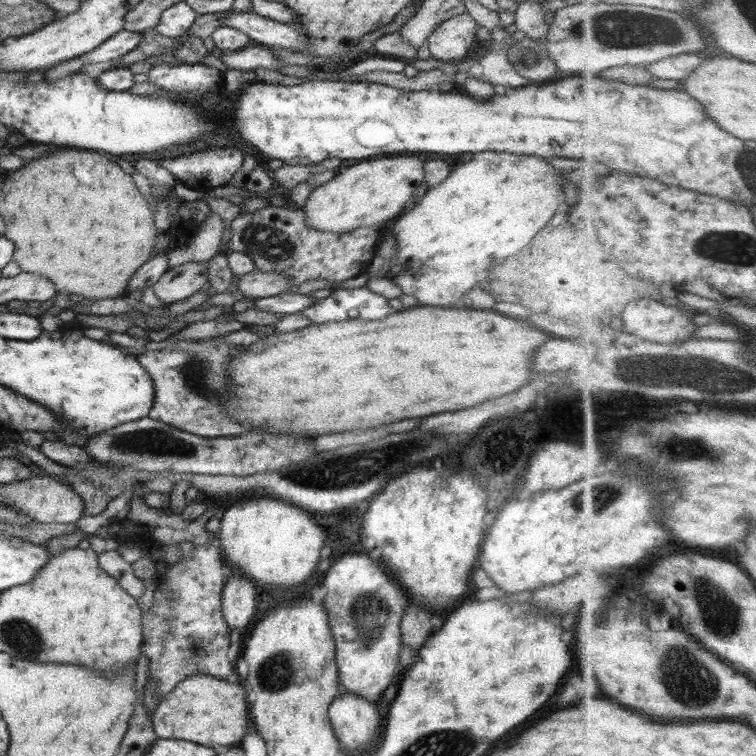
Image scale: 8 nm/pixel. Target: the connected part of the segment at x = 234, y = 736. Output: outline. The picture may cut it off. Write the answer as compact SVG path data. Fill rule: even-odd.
M210 674L188 676L158 701L151 721L157 738L186 740L211 749L230 747L240 742L248 730L244 688Z

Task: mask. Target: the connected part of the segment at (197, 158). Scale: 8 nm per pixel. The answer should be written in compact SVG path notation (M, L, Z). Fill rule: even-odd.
M237 146L210 148L190 155L154 158L182 183L197 191L208 192L216 186L231 184L234 174L241 170L244 152Z

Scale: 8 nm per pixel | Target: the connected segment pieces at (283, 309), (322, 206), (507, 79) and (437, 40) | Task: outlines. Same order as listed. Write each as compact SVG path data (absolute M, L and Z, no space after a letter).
M282 293L268 298L254 298L250 310L266 310L275 314L290 315L306 310L317 302L312 295Z
M416 156L374 158L342 168L332 180L317 186L304 206L308 227L346 233L360 227L383 226L414 203L414 190L424 184L424 160Z
M493 49L478 60L482 68L481 79L490 84L510 86L511 88L524 87L529 80L522 77L508 60L505 50Z
M466 12L441 22L427 38L431 56L444 62L467 59L477 29L477 22Z

